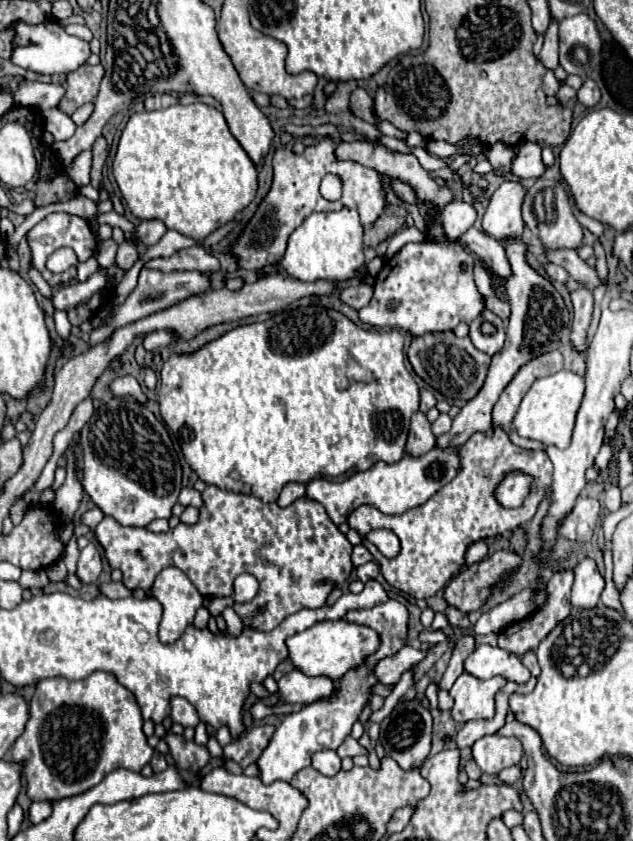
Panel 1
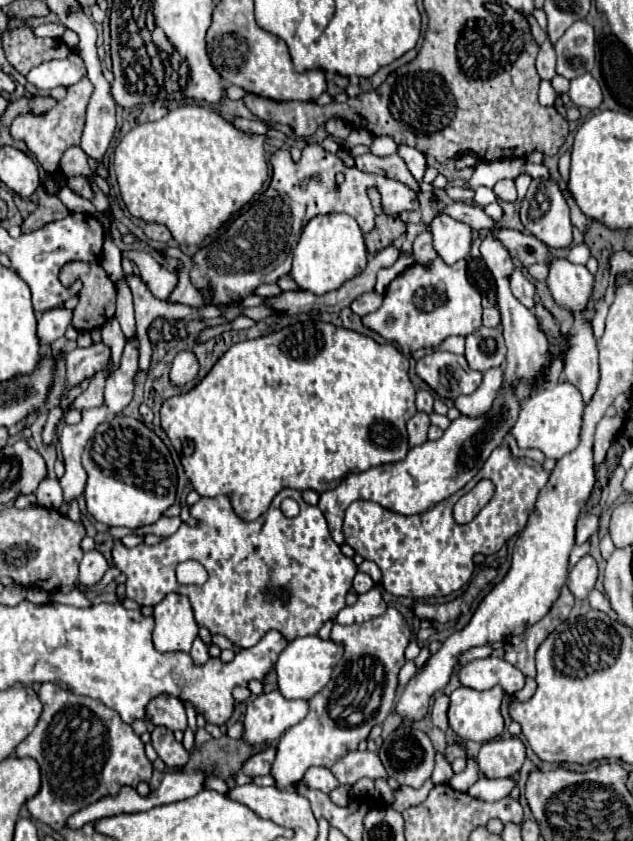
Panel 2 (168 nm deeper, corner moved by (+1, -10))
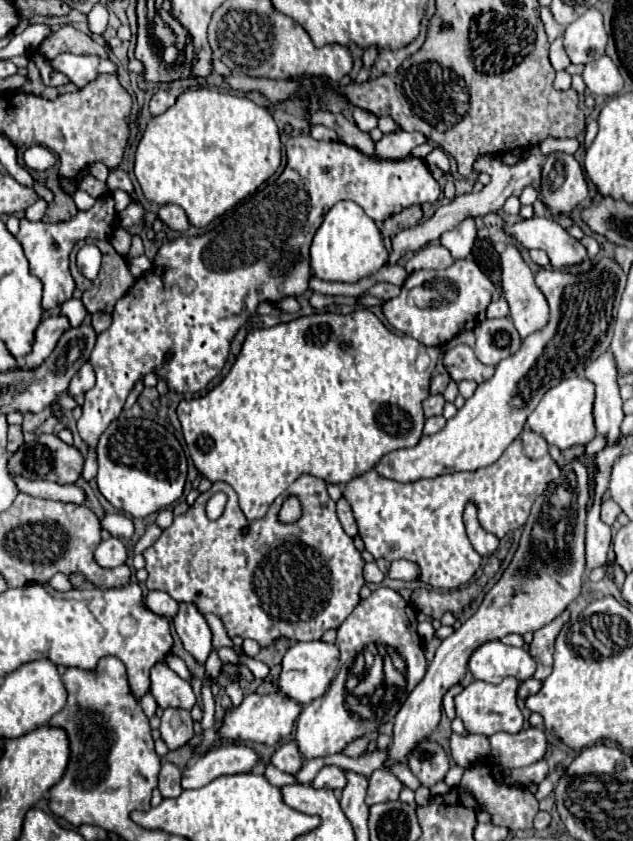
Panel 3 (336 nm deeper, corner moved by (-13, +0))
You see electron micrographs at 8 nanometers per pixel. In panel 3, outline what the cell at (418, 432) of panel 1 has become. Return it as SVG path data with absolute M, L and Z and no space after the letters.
M438 394L438 396L428 396L428 398L424 400L424 416L426 416L426 418L440 416L444 404L446 404L446 400L444 400L440 394Z

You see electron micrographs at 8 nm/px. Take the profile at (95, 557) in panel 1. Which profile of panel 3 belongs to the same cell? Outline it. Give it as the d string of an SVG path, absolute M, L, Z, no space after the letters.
M108 538L108 540L102 540L94 552L94 560L102 566L102 568L116 568L120 564L124 564L128 558L128 552L126 552L126 546L122 544L122 540L118 538Z

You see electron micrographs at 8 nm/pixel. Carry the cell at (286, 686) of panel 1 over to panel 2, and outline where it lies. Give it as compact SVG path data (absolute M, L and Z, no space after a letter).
M274 690L256 696L244 714L242 740L250 746L278 740L284 730L294 726L308 712L308 702L284 700L284 696Z

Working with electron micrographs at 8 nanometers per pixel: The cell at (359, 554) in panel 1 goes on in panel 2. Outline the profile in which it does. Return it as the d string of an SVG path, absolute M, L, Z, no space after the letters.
M364 560L360 566L358 566L358 570L360 572L364 572L364 574L368 574L376 584L380 582L380 578L382 578L382 574L380 574L380 568L376 566L376 563L370 560Z

